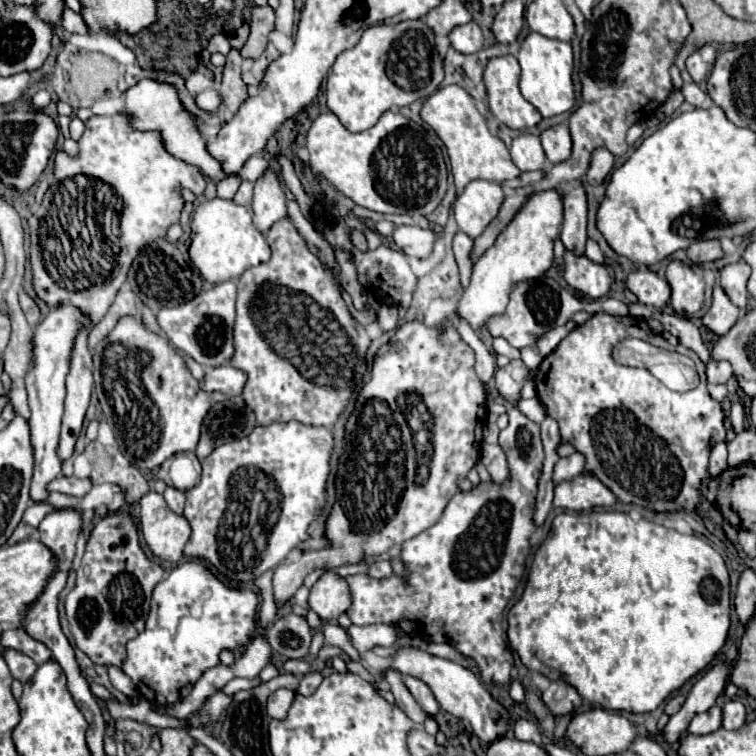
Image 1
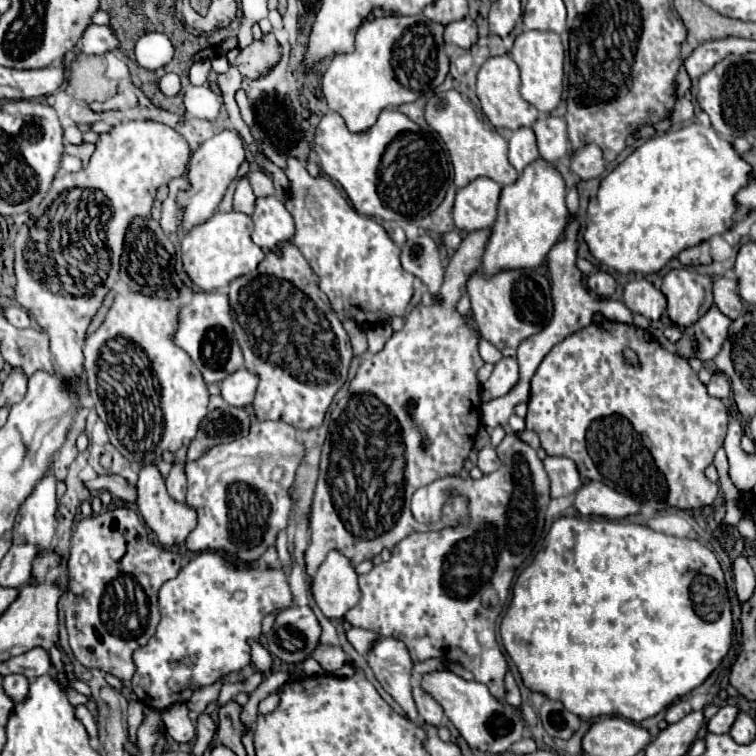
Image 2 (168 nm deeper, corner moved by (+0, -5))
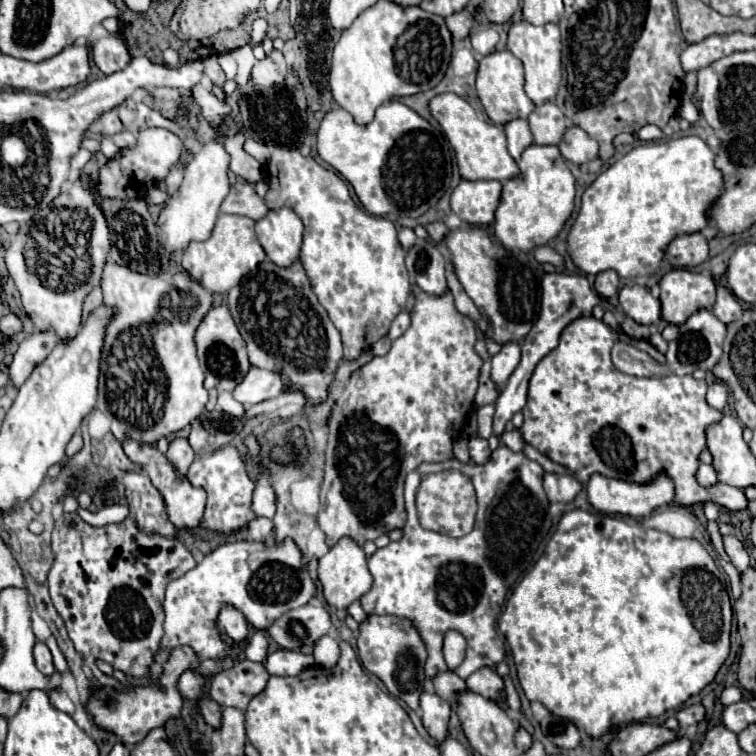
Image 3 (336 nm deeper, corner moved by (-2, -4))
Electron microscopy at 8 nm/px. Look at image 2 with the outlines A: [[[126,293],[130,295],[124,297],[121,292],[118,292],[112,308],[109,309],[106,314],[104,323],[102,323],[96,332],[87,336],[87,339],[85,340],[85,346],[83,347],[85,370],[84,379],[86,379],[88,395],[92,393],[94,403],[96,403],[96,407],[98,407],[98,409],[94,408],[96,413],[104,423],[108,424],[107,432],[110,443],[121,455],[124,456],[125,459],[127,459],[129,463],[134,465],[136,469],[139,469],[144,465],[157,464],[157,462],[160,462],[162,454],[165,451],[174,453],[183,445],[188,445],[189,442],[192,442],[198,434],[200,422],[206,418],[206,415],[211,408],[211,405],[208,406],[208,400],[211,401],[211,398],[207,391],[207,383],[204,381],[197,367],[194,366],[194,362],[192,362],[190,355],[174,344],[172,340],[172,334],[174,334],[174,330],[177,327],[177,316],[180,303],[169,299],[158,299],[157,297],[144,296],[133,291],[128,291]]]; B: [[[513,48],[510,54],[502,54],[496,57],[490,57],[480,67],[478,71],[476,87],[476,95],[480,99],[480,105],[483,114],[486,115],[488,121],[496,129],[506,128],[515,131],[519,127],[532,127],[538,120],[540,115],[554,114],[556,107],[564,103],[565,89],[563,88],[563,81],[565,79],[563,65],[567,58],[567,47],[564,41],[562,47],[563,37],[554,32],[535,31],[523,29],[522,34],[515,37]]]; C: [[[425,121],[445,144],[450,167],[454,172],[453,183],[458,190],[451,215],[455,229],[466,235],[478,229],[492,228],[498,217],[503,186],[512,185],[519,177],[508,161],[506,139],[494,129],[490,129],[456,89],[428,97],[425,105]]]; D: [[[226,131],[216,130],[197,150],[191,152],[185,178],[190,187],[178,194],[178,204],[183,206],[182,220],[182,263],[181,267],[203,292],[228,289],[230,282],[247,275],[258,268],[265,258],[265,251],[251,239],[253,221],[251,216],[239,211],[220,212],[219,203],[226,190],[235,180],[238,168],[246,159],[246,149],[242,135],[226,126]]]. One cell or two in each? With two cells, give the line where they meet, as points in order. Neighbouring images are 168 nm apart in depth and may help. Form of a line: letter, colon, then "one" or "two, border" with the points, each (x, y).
A: one
B: two, border (510, 53), (520, 76), (519, 93), (540, 114)
C: two, border (502, 186), (487, 176), (478, 176), (458, 189)
D: two, border (217, 211), (203, 222), (184, 231)

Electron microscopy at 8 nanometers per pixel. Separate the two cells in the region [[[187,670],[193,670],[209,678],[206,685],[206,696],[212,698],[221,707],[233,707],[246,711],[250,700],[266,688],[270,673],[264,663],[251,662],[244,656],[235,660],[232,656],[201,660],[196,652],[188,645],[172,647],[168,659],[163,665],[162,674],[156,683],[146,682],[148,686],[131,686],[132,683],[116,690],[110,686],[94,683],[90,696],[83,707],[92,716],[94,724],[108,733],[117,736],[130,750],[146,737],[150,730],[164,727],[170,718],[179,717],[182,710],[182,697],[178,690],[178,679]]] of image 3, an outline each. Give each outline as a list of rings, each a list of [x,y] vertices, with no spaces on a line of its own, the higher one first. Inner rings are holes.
[[[191,646],[172,647],[168,653],[168,659],[163,665],[162,674],[156,683],[148,681],[146,682],[148,686],[131,686],[132,683],[129,683],[120,690],[94,683],[91,686],[90,696],[83,707],[87,714],[92,716],[94,724],[98,728],[116,735],[117,739],[131,750],[134,745],[138,744],[138,741],[146,737],[150,730],[164,727],[170,718],[179,717],[183,702],[177,682],[184,672],[193,670],[200,676],[211,679],[219,672],[232,668],[235,661],[232,656],[201,660]]]
[[[244,656],[235,661],[232,668],[209,679],[206,696],[221,707],[233,707],[246,711],[250,700],[266,688],[270,673],[264,663],[251,662]]]

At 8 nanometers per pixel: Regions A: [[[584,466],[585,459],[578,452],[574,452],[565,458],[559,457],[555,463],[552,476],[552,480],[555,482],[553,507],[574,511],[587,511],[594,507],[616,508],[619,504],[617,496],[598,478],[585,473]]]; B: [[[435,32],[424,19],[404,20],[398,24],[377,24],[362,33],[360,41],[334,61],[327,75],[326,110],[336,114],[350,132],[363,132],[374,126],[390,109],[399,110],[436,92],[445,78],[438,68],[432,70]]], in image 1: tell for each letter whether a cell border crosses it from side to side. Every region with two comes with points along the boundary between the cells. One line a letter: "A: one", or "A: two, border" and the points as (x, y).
A: two, border (584, 473), (569, 479), (555, 484)
B: one

